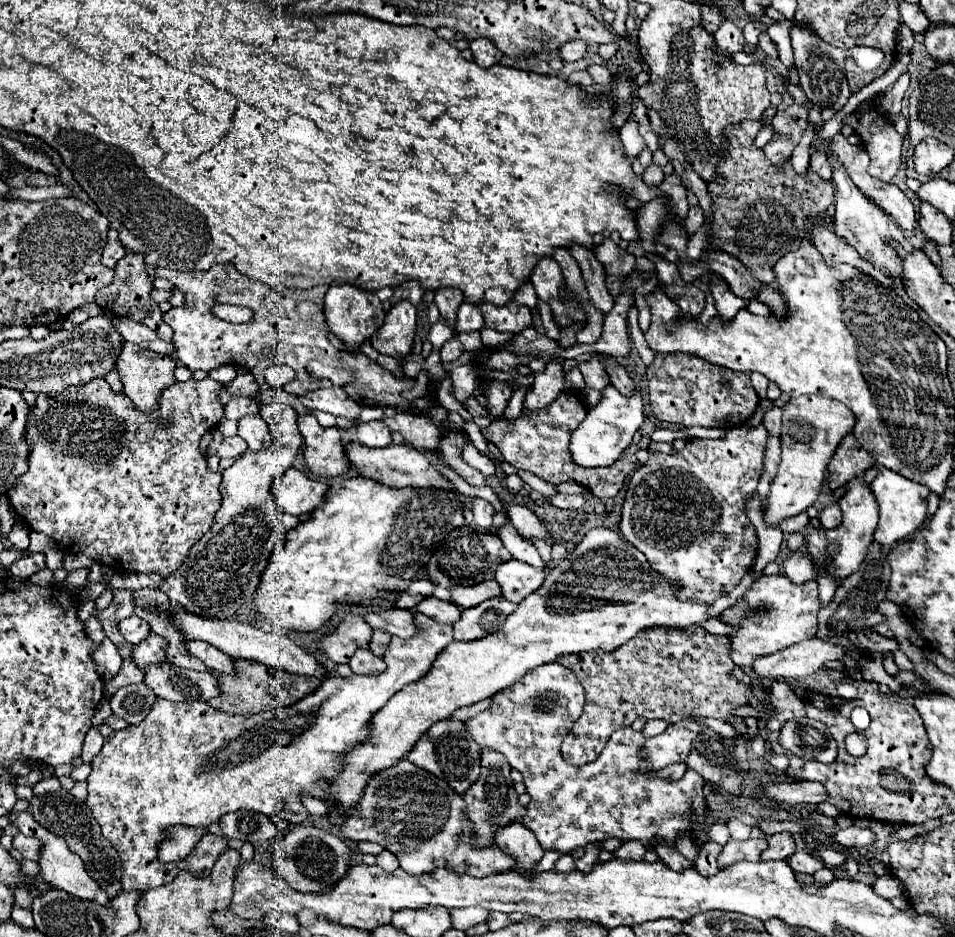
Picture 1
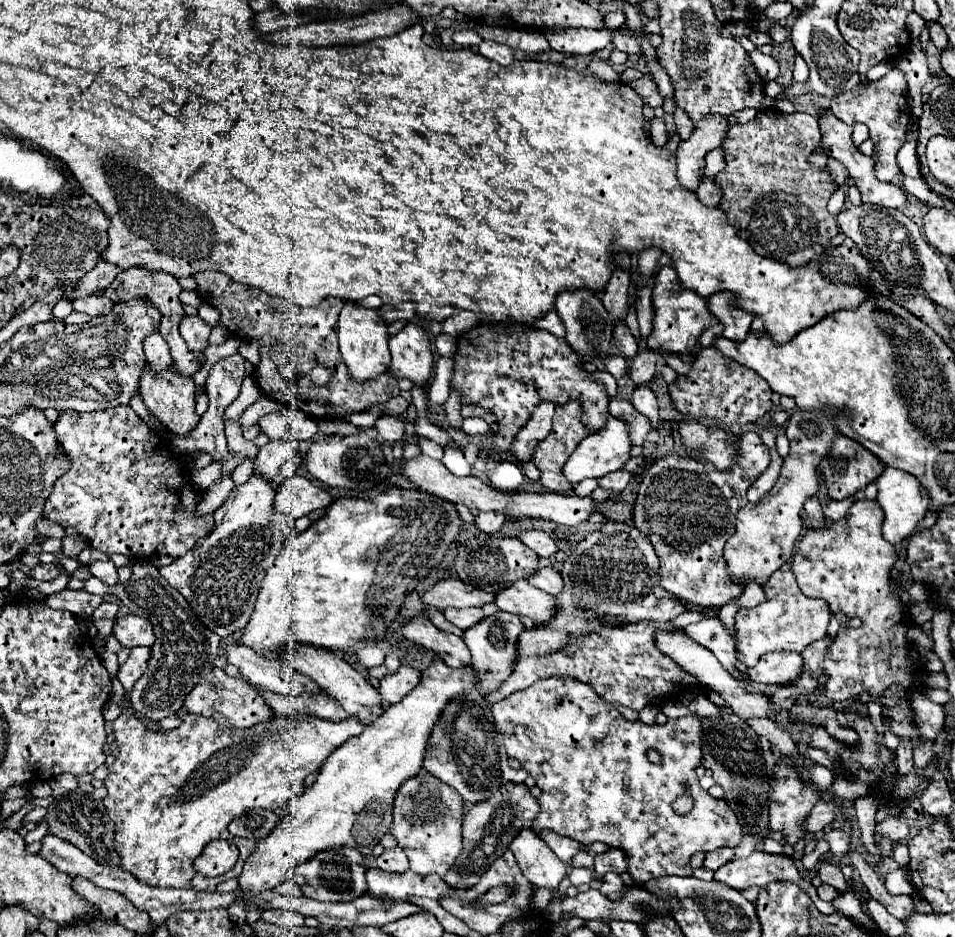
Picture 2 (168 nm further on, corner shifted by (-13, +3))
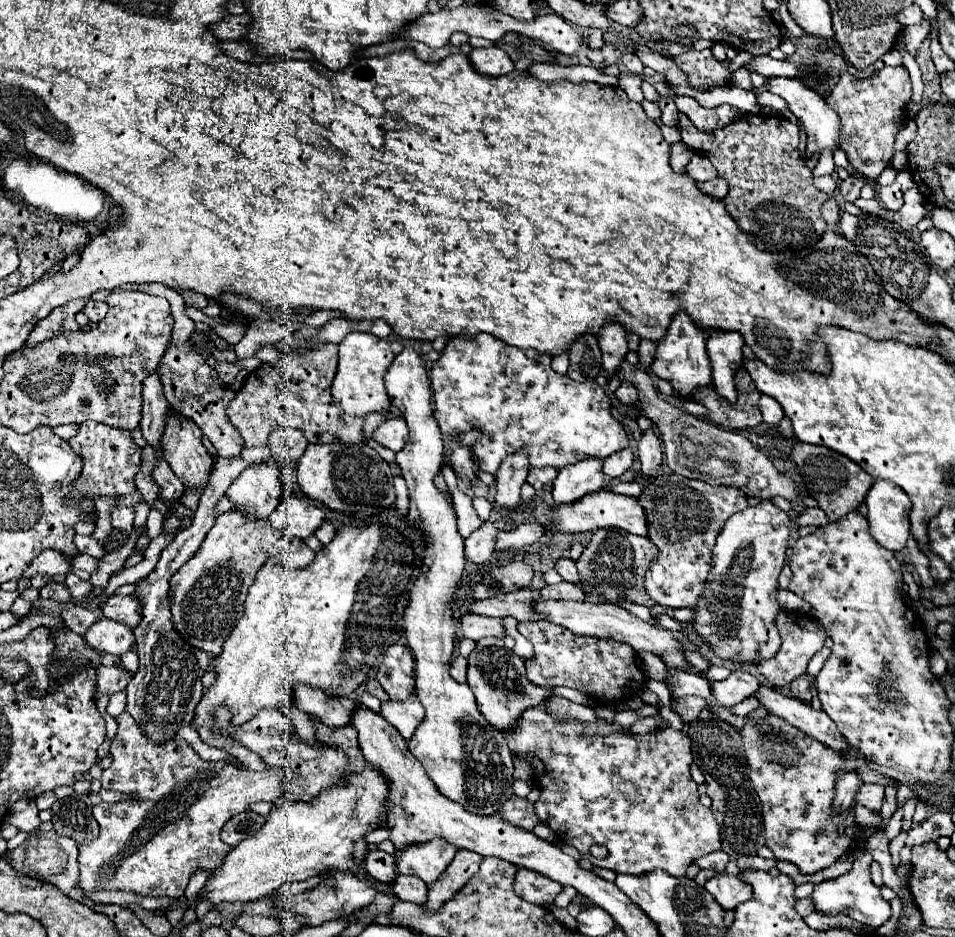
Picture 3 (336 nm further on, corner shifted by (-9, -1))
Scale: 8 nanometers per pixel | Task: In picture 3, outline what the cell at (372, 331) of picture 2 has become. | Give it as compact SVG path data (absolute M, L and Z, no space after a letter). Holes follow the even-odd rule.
M363 331L347 333L347 337L339 343L339 365L331 385L333 401L345 413L351 415L367 415L369 411L389 411L391 401L383 385L383 373L387 371L387 365L393 361L393 357L395 355L385 339Z

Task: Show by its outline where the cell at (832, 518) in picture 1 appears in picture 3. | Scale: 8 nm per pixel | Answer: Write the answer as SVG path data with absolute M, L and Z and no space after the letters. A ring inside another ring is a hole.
M815 507L815 509L805 509L805 511L799 515L797 523L799 523L799 525L815 525L815 527L823 527L823 525L829 523L829 519L827 519L827 515L823 513L823 509Z

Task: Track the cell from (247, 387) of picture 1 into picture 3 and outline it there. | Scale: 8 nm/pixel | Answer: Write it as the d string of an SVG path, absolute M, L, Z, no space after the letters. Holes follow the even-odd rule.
M273 429L267 437L267 447L271 449L273 457L279 457L281 461L297 461L305 449L307 449L309 441L305 439L305 433L301 429Z

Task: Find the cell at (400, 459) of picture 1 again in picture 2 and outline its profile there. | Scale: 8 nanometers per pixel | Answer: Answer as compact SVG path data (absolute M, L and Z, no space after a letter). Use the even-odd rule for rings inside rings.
M419 455L411 461L405 461L401 465L401 473L413 481L415 485L419 485L421 489L435 493L437 497L451 501L451 503L463 503L469 509L479 509L479 511L499 511L507 517L507 521L523 521L523 519L543 519L543 521L551 521L551 523L559 523L559 525L567 525L567 527L577 527L579 523L587 521L589 515L593 511L601 511L603 517L613 519L613 521L623 521L623 523L631 523L633 519L633 505L623 501L623 499L605 499L605 501L595 501L591 497L581 497L581 495L561 495L561 493L551 493L551 491L543 491L543 493L531 493L531 491L515 491L515 493L505 493L505 491L497 491L491 485L479 481L477 477L457 477L451 475L447 471L447 467L437 461L431 459L427 455Z

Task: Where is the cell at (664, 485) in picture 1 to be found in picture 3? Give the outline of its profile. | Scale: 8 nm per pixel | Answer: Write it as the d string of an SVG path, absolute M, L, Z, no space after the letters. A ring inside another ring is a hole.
M667 473L647 481L639 495L639 505L647 517L647 537L659 549L645 575L645 589L649 597L657 605L671 609L695 607L707 583L715 539L725 521L747 507L747 495L735 487L713 487L697 479Z

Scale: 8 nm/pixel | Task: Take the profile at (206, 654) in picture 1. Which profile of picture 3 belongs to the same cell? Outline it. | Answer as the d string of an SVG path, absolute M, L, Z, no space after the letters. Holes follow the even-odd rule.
M295 683L293 687L293 701L295 705L319 719L323 719L327 725L349 725L351 713L355 711L355 701L343 695L329 695L323 689Z

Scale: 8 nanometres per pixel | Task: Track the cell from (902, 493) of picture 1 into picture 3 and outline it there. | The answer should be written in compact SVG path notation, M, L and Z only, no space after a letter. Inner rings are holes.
M875 479L865 497L865 503L869 507L867 519L873 539L889 551L903 549L911 531L911 499L907 493L891 481Z

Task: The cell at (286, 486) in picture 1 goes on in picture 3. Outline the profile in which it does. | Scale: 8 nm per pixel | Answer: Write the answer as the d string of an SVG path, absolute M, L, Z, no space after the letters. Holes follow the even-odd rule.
M287 495L275 507L275 513L269 515L269 523L273 527L287 529L291 535L305 539L315 533L325 517L325 509L305 503L301 497Z

